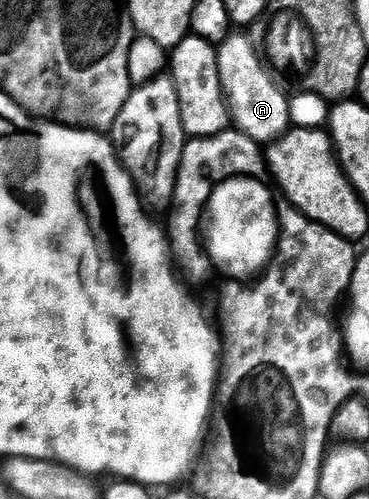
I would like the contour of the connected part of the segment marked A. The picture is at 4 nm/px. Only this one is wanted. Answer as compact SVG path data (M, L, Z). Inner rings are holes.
M230 34L229 38L220 44L217 56L221 78L225 80L225 92L229 100L231 119L236 130L260 145L268 145L273 140L280 139L291 127L290 96L284 95L280 85L269 76L270 68L262 56L262 60L257 56L252 41L245 35Z

